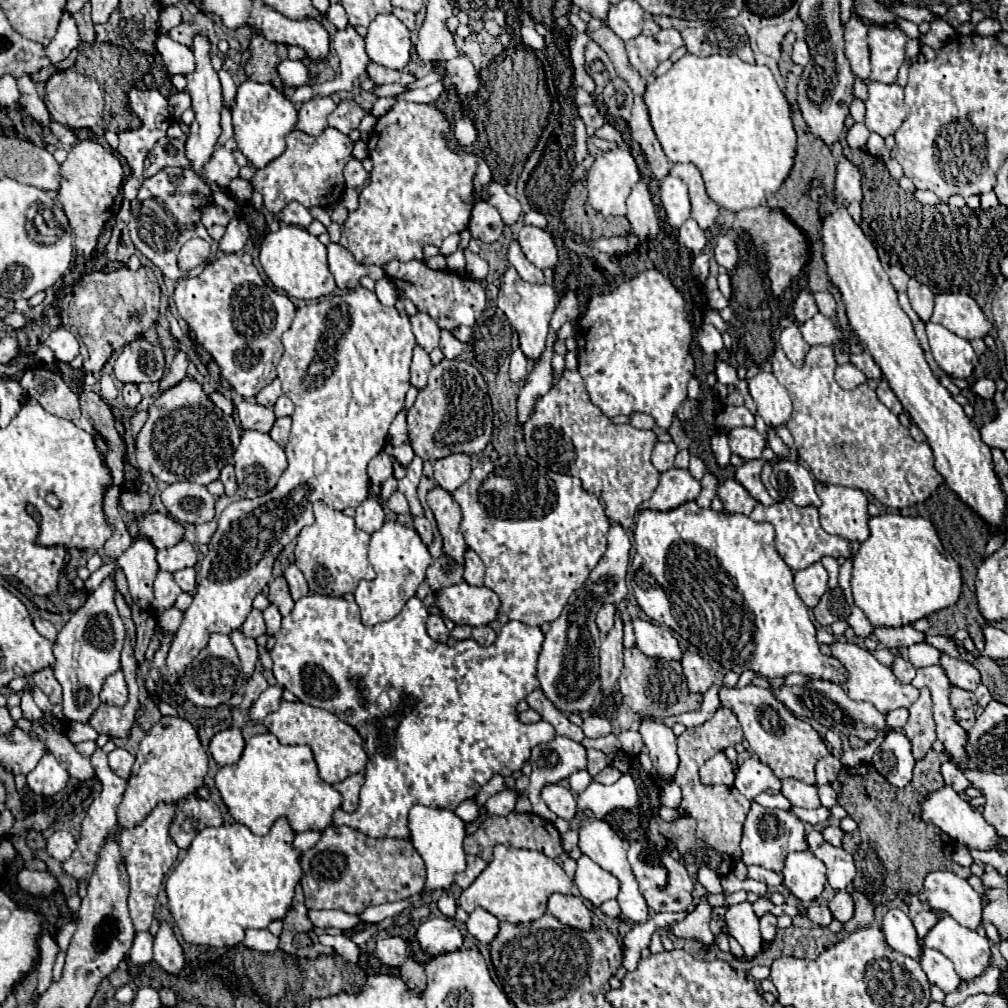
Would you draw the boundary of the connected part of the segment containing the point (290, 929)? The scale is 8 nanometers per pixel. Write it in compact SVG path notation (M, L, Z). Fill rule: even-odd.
M294 898L292 908L284 916L284 928L280 934L280 950L298 958L316 958L320 954L332 954L330 946L322 946L308 918L304 898Z

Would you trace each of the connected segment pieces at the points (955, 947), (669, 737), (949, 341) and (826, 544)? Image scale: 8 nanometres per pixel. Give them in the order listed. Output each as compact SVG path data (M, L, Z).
M950 916L938 920L938 924L924 938L926 948L942 952L956 968L962 980L972 980L984 974L990 964L990 944L980 932L960 926Z
M644 720L640 726L640 734L642 734L648 754L652 758L656 776L660 780L670 782L676 774L676 768L678 768L678 752L676 752L674 732L664 724Z
M926 322L926 334L930 340L930 350L938 366L956 378L968 378L978 363L978 356L970 342L956 336L942 324Z
M782 500L776 502L774 506L762 506L758 504L750 518L754 522L770 522L774 526L774 542L776 542L776 550L780 554L780 558L792 568L792 570L802 570L814 562L820 562L822 556L832 556L832 558L848 558L850 556L850 548L848 542L840 536L832 536L828 532L822 530L820 522L818 522L818 510L814 506L806 506L800 508L796 504L792 504L790 500Z

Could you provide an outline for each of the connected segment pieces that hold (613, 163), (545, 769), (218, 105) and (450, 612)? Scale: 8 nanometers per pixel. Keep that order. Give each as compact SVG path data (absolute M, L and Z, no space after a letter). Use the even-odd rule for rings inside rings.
M608 150L600 154L594 164L588 168L586 174L586 190L588 190L588 204L604 214L604 216L624 216L626 214L626 198L630 188L640 180L640 172L636 162L628 150Z
M556 736L552 742L548 744L538 744L532 748L532 756L530 756L530 766L532 766L532 774L530 774L530 786L526 788L528 792L528 798L534 806L534 814L548 820L553 823L558 816L554 812L548 810L548 806L542 802L540 798L540 792L544 788L544 784L558 784L562 780L566 780L570 774L578 772L578 770L586 770L586 764L588 764L588 758L586 758L586 748L570 738L564 738L564 736Z
M196 36L192 44L192 52L196 56L196 70L186 76L188 82L188 94L192 98L192 110L196 114L192 126L190 126L190 138L186 140L186 158L192 162L192 170L196 174L202 174L202 166L210 160L216 140L220 136L220 110L222 110L222 90L216 70L210 64L210 42L206 36Z
M460 582L436 594L436 606L454 624L486 626L498 618L500 598L486 586Z

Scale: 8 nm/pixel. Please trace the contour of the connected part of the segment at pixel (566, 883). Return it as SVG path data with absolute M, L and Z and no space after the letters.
M496 846L494 858L486 866L486 870L460 894L460 908L468 914L474 908L484 908L494 914L500 922L532 922L538 920L546 912L546 900L554 894L568 894L572 888L572 880L566 876L562 866L542 852L534 850L518 850L512 846Z

